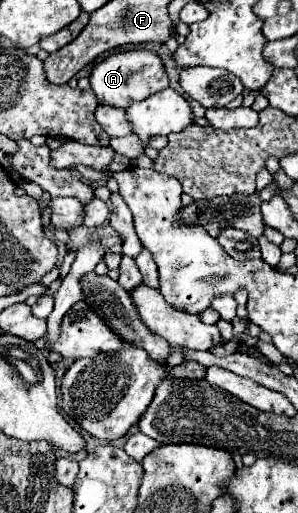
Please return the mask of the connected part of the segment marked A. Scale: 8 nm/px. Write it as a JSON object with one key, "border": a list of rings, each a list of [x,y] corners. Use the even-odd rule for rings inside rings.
{"border":[[[131,49],[131,51],[119,51],[113,53],[105,59],[101,59],[91,75],[91,89],[97,95],[97,101],[103,105],[113,105],[119,109],[125,109],[125,105],[133,103],[133,101],[143,101],[153,93],[159,93],[163,89],[169,87],[169,79],[167,79],[167,71],[161,63],[161,57],[149,49]]]}

